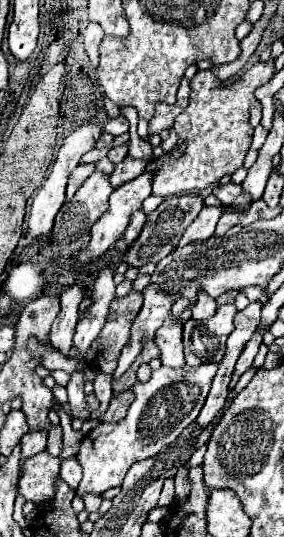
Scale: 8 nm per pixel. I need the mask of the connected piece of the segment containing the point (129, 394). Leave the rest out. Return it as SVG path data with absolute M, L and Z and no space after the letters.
M123 391L119 395L113 395L107 411L99 417L99 421L121 421L123 415L127 413L127 407L131 405L131 399L135 399L133 391Z

